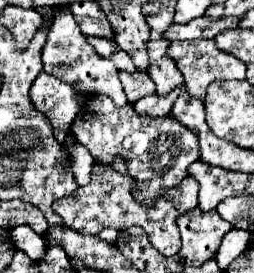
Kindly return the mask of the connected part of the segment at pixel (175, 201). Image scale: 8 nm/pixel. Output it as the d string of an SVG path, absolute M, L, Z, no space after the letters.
M95 163L93 171L91 171L91 181L83 187L77 187L77 191L71 193L69 197L61 197L61 199L53 201L53 211L61 215L63 225L77 229L79 233L97 235L105 227L115 227L121 231L121 229L139 225L145 229L145 233L151 239L151 245L155 249L159 249L159 253L163 253L165 257L175 255L181 247L181 237L179 237L179 233L175 233L175 219L179 213L185 213L185 211L197 207L199 183L193 177L185 177L177 187L163 191L153 201L153 205L139 203L133 195L135 187L137 187L135 179L115 173L115 169L111 169L109 165Z

